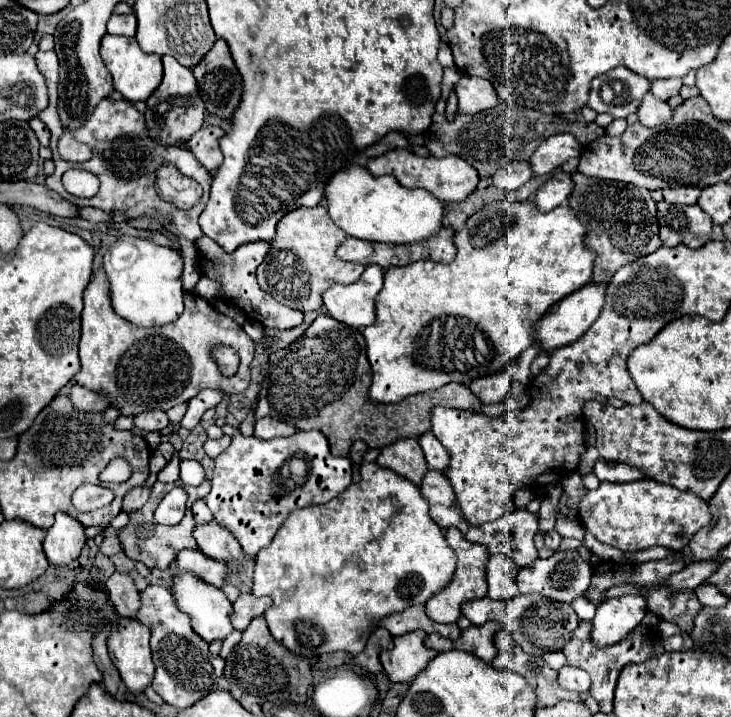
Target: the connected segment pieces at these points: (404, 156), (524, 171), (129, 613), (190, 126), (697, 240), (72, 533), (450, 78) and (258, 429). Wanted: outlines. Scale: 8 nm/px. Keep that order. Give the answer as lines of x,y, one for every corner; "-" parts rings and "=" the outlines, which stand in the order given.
403,148
399,150
391,150
383,156
371,158
367,162
367,170
373,176
383,176
383,174
391,174
397,178
397,182
405,188
425,188
429,190
433,196
437,196
441,202
461,202
465,200
479,182
477,170
473,166
469,166
465,160
461,160
459,156
445,156
445,158
423,158
423,156
415,156
=
515,160
513,164
499,168
491,180
493,180
493,186
511,192
511,190
517,190
519,186
523,186
531,176
533,176
531,164
525,160
=
115,572
107,580
107,592
109,592
109,598
111,598
119,616
129,618
129,620
137,618
137,612
141,608
141,600
139,600
139,592
137,592
133,580
127,574
=
163,56
161,60
163,60
163,82
147,100
145,120
149,126
149,134
155,140
173,146
175,142
187,142
201,128
205,118
205,106
203,100
199,98
191,68
177,64
173,56
=
657,202
657,224
661,242
667,248
687,244
699,248
711,240
711,220
697,204
693,206
671,206
669,202
=
57,512
55,524
47,530
47,536
43,540
43,550
49,564
61,566
77,560
85,542
87,538
83,526
77,520
69,518
65,512
=
455,66
445,68
445,76
443,76
443,94
449,96
449,92
455,88
455,84
457,84
459,78
461,78
461,72
459,72
=
261,418
257,420
255,424
255,436
259,440
271,440
271,438
277,438
277,436
293,436
297,430
289,424
283,424
279,420
273,420
273,418

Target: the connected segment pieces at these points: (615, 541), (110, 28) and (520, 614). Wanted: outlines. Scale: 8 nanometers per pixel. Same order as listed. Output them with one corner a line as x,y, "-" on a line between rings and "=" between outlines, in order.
643,478
627,484
601,482
599,488
587,490
581,496
579,522
599,542
623,552
639,552
651,546
683,550
691,536
711,522
711,512
707,502
695,494
=
113,14
107,22
107,32
109,34
117,34
117,36
135,36
135,30
137,30
137,20
135,20
135,14
129,14
129,16
119,16
119,14
=
519,594
507,602
481,598
461,604
461,612
475,626
483,626
485,622
499,622
501,628
507,630
513,636
513,640
521,646
521,650
533,656
543,656
545,652
561,652
571,632
579,626
579,616
571,608
571,604
553,602
537,594

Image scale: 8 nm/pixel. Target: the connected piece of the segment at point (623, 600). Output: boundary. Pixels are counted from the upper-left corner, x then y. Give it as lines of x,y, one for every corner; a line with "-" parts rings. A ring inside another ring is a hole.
619,596
605,600
593,618
591,640
597,648
619,644
647,614
643,596

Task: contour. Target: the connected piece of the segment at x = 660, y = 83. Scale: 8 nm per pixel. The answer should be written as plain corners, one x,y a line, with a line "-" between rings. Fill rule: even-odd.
653,80
651,82
651,88
649,88
649,92
653,94
653,96
657,96
659,100
669,100
671,96
675,96
675,94
679,94
679,88
681,88
683,84
681,84
681,80

